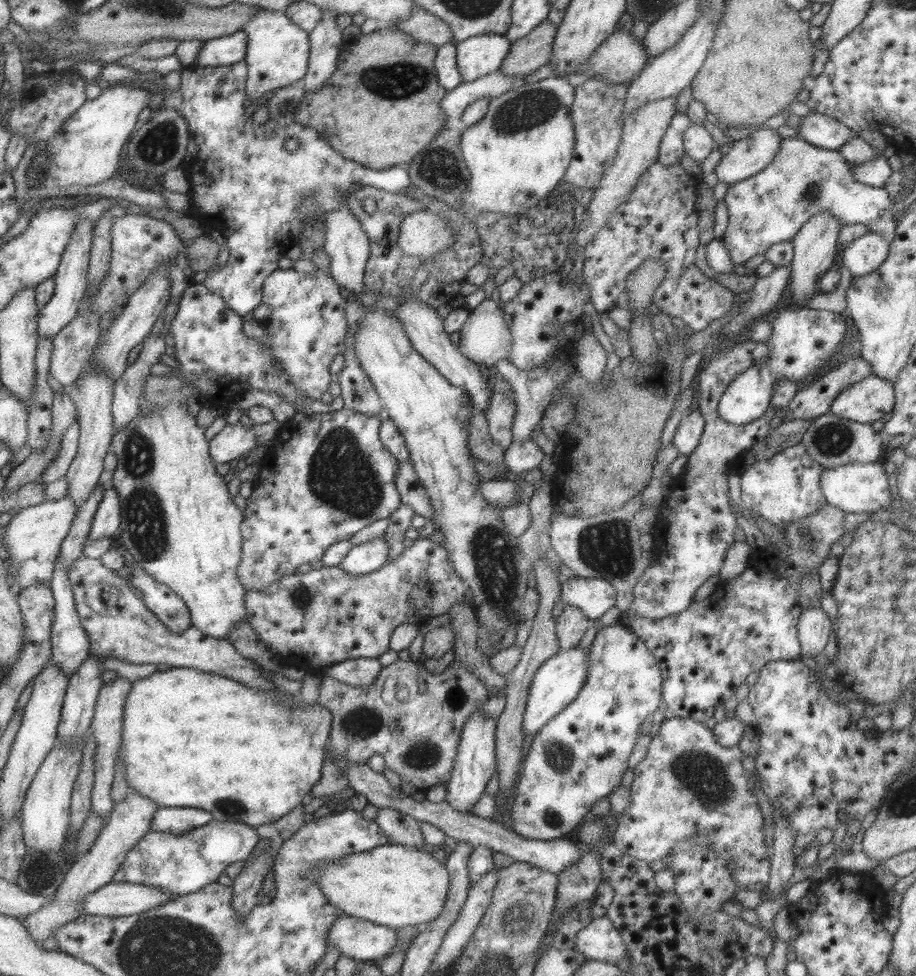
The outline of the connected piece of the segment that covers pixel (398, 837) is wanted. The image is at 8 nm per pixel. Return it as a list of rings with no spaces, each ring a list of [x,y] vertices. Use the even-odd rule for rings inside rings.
[[[377,808],[372,821],[397,845],[415,848],[425,844],[419,831],[420,822],[393,808]]]

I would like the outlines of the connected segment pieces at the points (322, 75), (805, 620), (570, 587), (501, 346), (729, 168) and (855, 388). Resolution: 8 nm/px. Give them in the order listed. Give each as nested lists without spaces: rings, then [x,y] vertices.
[[[332,10],[322,11],[321,20],[308,34],[309,58],[307,71],[300,85],[307,92],[317,92],[335,71],[341,48],[341,28],[337,28]]]
[[[819,607],[803,609],[796,625],[800,654],[821,659],[823,647],[832,633],[831,619]]]
[[[571,578],[560,584],[560,602],[577,608],[583,616],[596,622],[614,606],[617,591],[601,578]]]
[[[492,294],[484,298],[479,305],[470,311],[467,320],[461,326],[458,351],[467,360],[477,366],[495,366],[498,360],[508,359],[511,336],[504,323],[504,312],[501,303]]]
[[[757,130],[747,138],[734,140],[729,150],[720,156],[713,174],[718,182],[729,186],[763,170],[778,151],[781,137],[773,130]]]
[[[871,374],[839,391],[830,402],[828,412],[845,420],[871,425],[891,412],[894,400],[893,384]]]

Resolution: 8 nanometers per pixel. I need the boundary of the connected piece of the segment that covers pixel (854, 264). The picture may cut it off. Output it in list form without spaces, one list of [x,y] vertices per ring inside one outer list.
[[[868,231],[846,243],[841,252],[842,263],[853,277],[857,278],[874,271],[887,256],[890,242],[881,235]]]

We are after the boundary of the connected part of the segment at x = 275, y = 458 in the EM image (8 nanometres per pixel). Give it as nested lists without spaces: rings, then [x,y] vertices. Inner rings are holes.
[[[345,407],[310,415],[295,412],[280,425],[242,508],[237,580],[246,592],[263,591],[273,581],[296,573],[301,564],[319,561],[331,544],[350,540],[356,532],[374,520],[387,518],[402,505],[394,485],[398,460],[381,444],[379,427],[379,414],[365,416]]]

